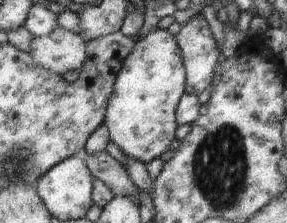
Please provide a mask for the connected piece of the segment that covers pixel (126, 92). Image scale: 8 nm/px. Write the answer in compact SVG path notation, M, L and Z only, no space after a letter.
M158 27L143 39L137 38L135 48L114 82L104 119L110 140L123 151L123 155L145 165L168 156L168 148L176 138L175 112L185 93L185 82L185 64L175 36Z

